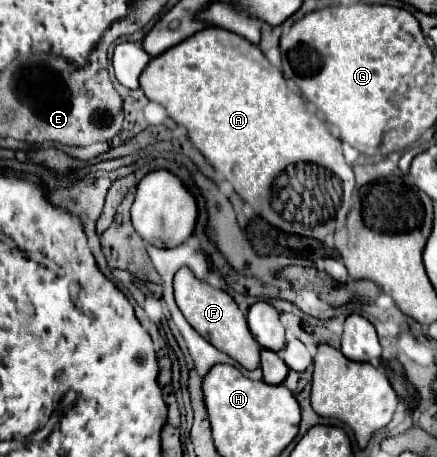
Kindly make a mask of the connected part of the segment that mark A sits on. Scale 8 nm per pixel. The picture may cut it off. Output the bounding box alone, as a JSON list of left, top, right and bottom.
[140,29,354,241]

